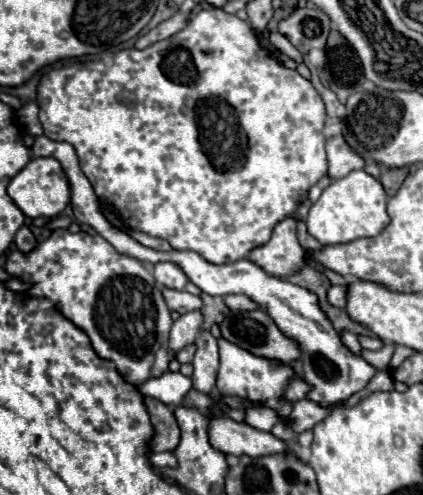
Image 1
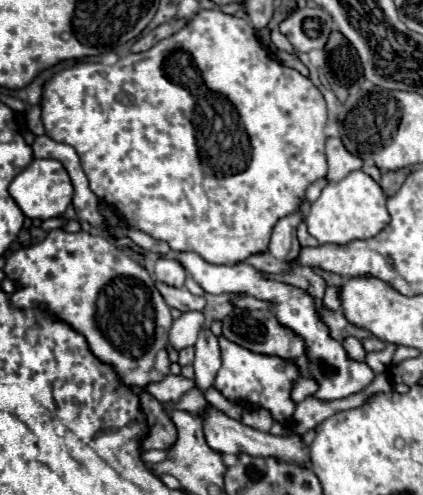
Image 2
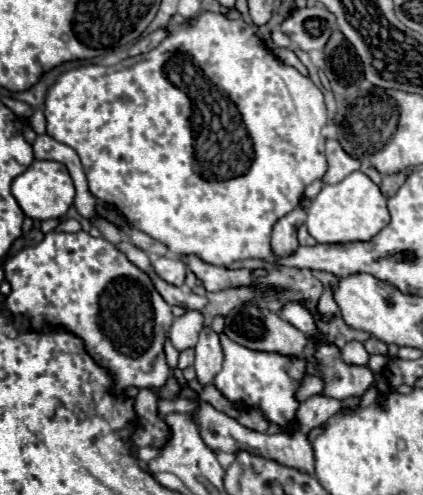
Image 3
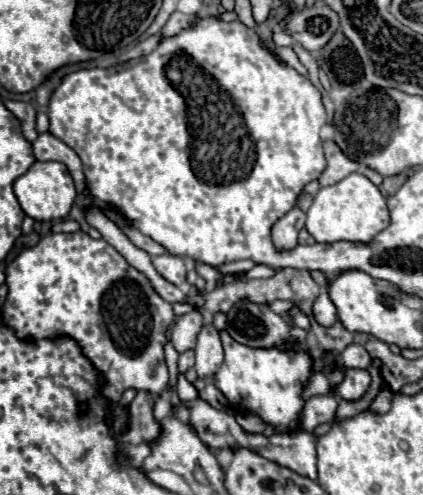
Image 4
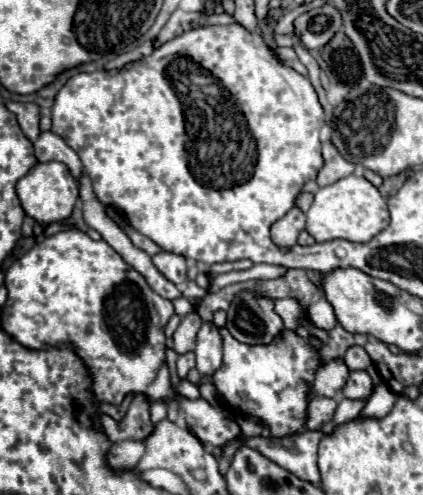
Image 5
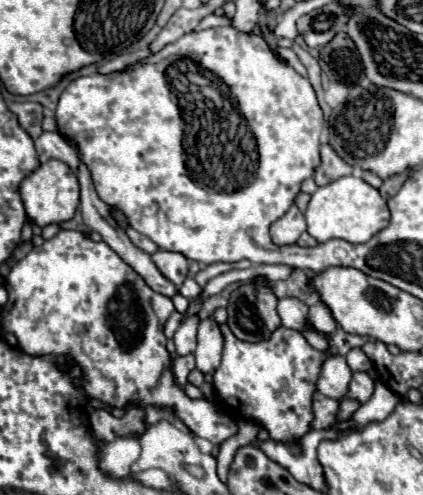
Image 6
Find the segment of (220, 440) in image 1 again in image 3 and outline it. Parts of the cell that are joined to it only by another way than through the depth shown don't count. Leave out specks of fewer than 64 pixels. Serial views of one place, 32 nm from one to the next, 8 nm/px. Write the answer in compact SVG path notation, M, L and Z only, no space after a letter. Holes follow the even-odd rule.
M200 402L198 410L192 414L194 420L198 422L200 426L200 434L204 438L204 442L212 448L212 450L222 450L222 452L240 452L240 450L246 450L246 452L252 452L254 456L264 456L264 458L272 458L280 464L286 464L286 466L292 466L300 472L308 472L308 474L314 474L314 452L312 452L312 444L308 442L306 434L302 432L282 432L282 434L262 434L262 432L256 432L256 430L250 430L246 426L242 426L238 420L226 416L224 412L212 408L208 402Z

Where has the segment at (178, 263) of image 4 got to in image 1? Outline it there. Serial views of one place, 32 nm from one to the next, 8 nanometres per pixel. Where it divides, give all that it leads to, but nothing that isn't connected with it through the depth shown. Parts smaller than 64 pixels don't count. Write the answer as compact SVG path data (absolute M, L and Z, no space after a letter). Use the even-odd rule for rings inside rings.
M170 262L156 264L154 266L154 278L160 286L172 288L172 290L184 290L184 286L188 282L186 274L176 264L170 264Z

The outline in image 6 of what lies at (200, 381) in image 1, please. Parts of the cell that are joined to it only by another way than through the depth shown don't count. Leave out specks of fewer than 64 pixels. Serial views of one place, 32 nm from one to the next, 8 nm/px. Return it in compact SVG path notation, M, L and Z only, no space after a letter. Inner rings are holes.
M206 318L198 326L198 348L194 352L196 356L196 368L202 374L212 374L220 366L222 358L222 334L218 324L212 318Z

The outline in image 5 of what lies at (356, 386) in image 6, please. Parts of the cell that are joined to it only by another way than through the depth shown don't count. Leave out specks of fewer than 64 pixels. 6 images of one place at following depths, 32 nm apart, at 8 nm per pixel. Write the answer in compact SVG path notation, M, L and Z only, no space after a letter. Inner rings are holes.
M350 370L346 384L342 386L342 396L350 400L364 400L372 394L372 380L366 370Z

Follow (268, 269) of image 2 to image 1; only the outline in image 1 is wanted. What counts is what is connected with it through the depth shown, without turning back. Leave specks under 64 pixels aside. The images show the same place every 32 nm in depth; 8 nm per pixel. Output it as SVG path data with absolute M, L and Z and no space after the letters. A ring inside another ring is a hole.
M282 220L272 238L250 252L250 260L260 264L266 272L274 276L292 276L308 264L308 250L302 248L296 240L296 220Z

